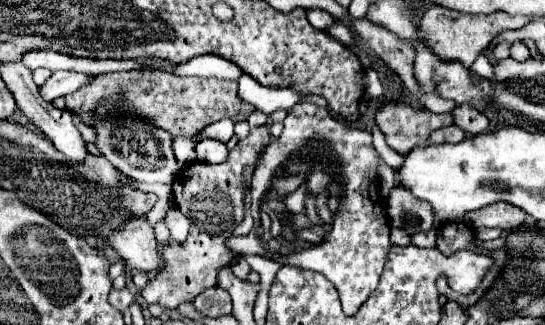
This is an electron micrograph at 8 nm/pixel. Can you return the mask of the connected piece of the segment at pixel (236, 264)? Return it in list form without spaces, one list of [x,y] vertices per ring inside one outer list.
[[[236,256],[236,258],[232,260],[230,268],[232,268],[232,272],[234,272],[234,276],[236,276],[236,278],[240,278],[242,282],[246,282],[246,280],[248,280],[250,266],[248,266],[248,262],[246,262],[242,256]]]

